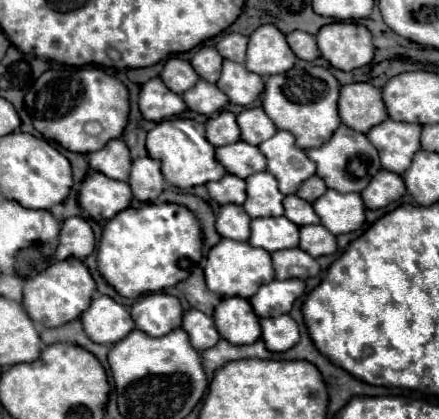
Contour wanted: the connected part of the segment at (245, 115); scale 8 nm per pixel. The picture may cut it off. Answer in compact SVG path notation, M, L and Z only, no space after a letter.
M252 107L242 111L238 115L238 127L242 131L242 141L250 145L260 145L278 131L262 107Z

